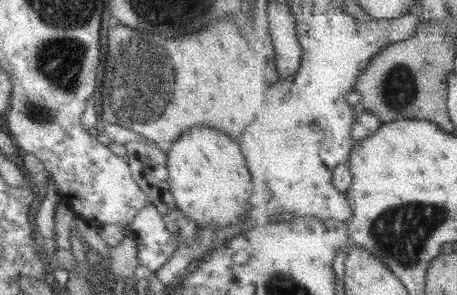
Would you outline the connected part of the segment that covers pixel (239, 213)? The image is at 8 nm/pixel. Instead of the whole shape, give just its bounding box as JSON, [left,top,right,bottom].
[164,125,258,226]

